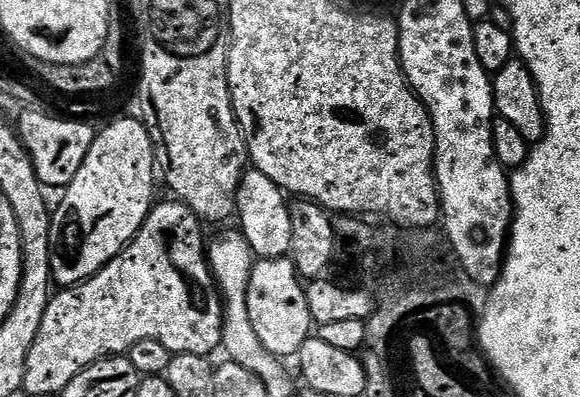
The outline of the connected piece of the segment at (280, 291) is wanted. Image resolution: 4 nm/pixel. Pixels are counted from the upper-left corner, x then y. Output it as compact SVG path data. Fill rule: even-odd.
M260 259L252 265L248 279L247 308L249 322L261 346L272 356L294 357L300 346L312 335L313 321L307 309L305 288L290 259Z

